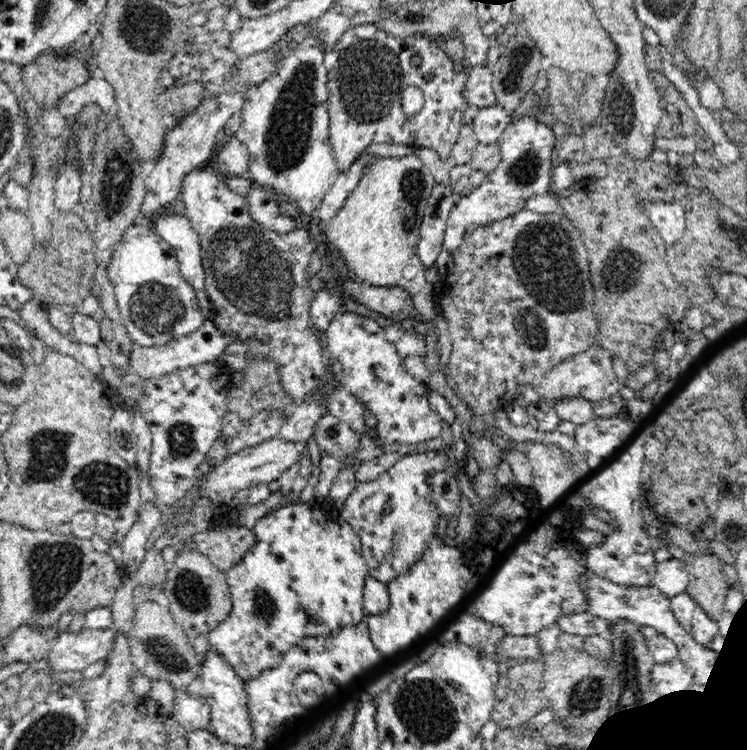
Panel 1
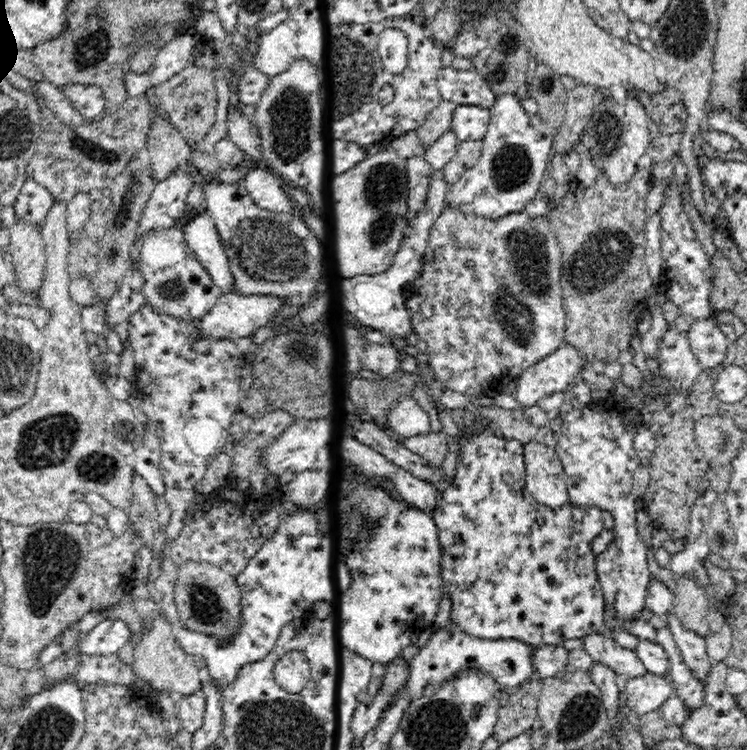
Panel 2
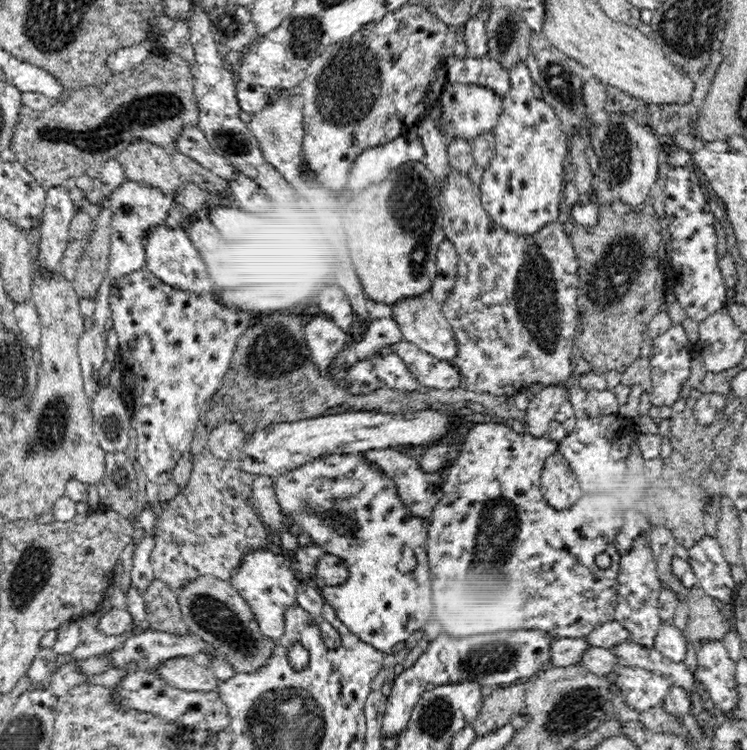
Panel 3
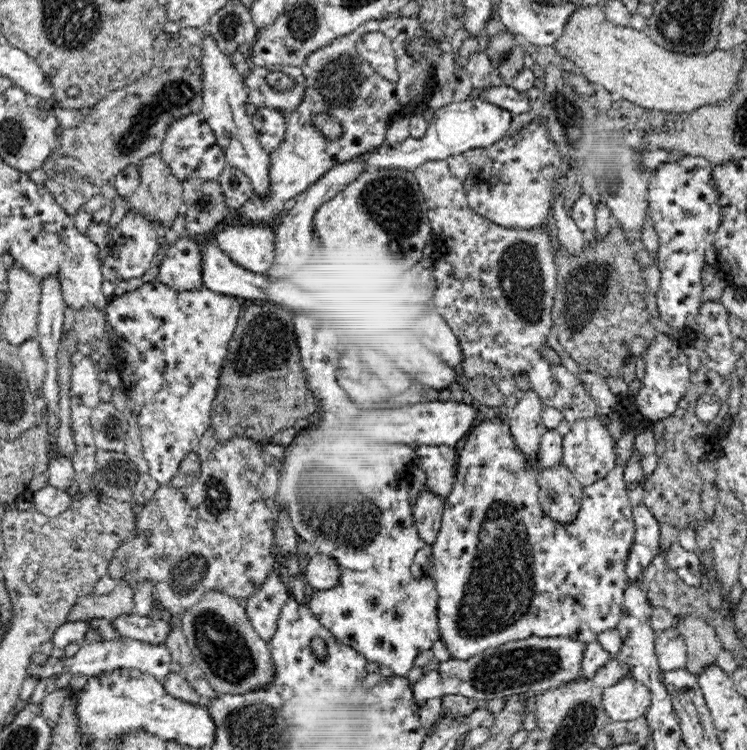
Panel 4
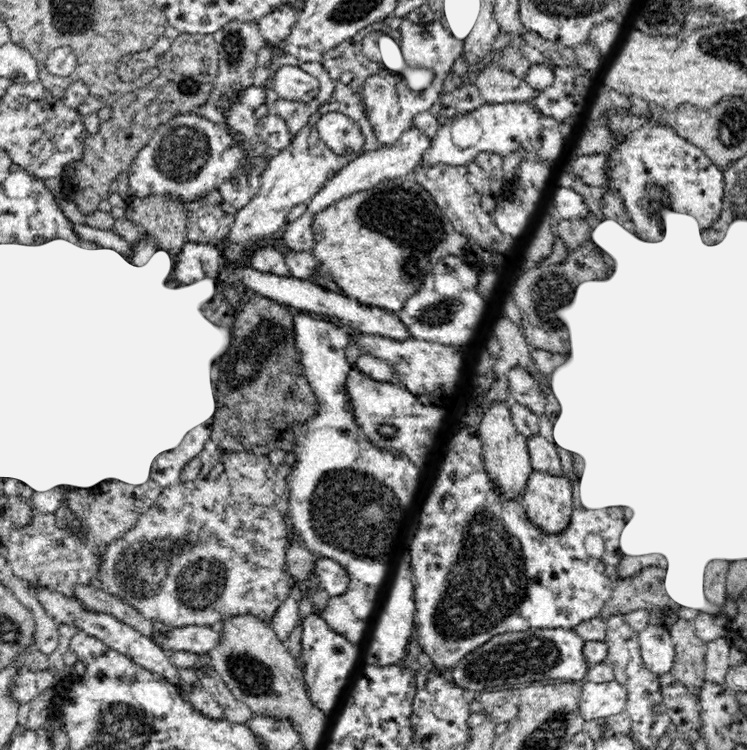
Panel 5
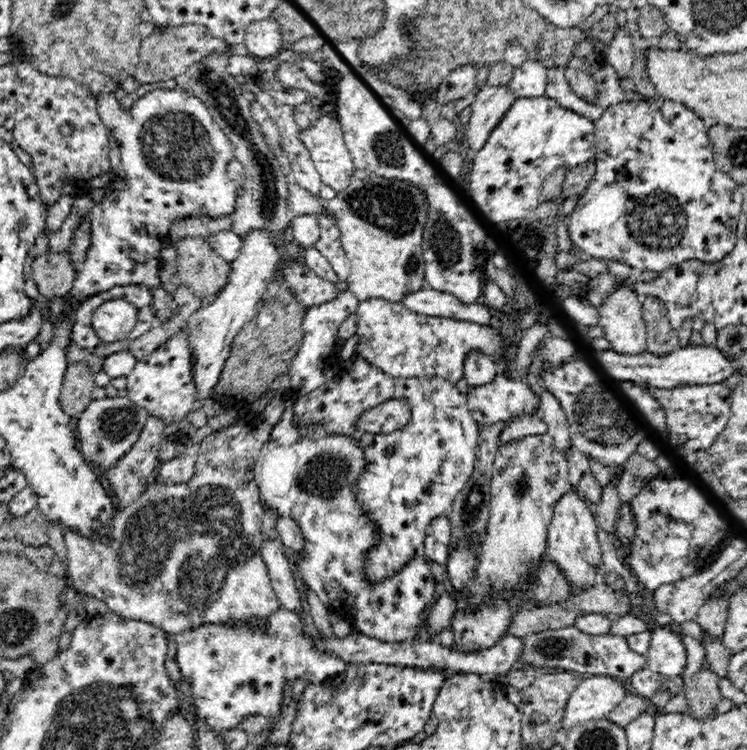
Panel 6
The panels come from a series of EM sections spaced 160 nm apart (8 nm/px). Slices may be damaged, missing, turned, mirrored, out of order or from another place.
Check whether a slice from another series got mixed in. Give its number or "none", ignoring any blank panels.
none

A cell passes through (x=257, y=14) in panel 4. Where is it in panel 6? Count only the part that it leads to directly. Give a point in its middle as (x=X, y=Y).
(x=264, y=39)

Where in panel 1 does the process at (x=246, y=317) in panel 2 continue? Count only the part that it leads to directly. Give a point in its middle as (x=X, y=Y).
(x=205, y=347)

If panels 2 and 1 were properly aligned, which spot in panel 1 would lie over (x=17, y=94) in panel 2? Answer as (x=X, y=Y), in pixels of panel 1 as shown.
(x=0, y=94)

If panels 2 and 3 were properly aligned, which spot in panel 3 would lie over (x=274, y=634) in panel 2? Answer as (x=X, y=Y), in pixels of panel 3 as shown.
(x=274, y=626)

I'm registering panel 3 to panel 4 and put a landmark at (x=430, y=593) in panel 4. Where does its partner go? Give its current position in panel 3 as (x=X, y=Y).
(x=420, y=585)

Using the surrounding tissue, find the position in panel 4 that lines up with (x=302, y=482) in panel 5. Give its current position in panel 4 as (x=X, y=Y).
(x=283, y=474)

